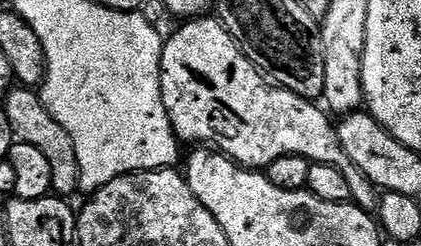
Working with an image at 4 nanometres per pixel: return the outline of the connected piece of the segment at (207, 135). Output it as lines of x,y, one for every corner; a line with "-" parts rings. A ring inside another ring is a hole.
216,17
190,18
180,25
170,38
168,35
164,39
161,47
163,108
171,120
178,143
208,144
232,158
238,166
246,168
264,168
271,164
271,160
279,160
279,156
303,156
312,163
331,164
347,176
353,205
361,210
376,211
379,201
377,187
363,176
363,172
359,172
359,168
355,168
355,164
351,164
351,160
347,160
347,152
343,152
343,144
339,144
334,119
316,101
273,85
255,68
255,64
251,64
251,60
247,60
231,32
227,32
225,25

